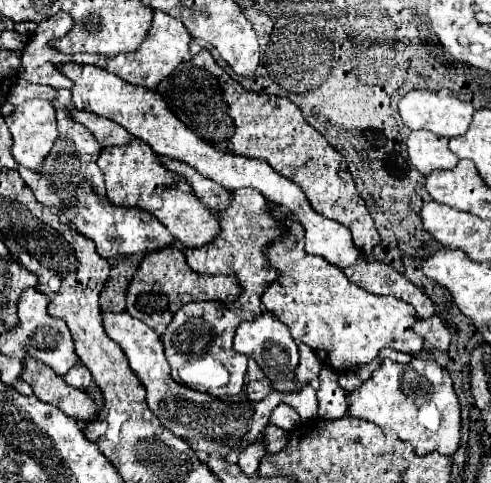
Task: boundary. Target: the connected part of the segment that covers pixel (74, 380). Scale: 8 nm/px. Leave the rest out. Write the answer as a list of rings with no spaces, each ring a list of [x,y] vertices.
[[[78,362],[72,370],[66,372],[64,380],[66,380],[70,386],[74,386],[74,388],[86,388],[86,386],[90,384],[90,380],[92,380],[92,374],[90,374],[90,370],[88,370],[82,362]]]

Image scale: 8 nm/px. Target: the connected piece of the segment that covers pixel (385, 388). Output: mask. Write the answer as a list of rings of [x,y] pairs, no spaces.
[[[388,358],[382,360],[382,366],[372,374],[370,380],[362,382],[358,390],[352,390],[348,394],[348,414],[354,418],[364,418],[368,422],[378,424],[386,432],[394,432],[400,440],[410,442],[414,448],[418,448],[418,454],[430,454],[440,452],[446,456],[452,456],[458,450],[460,442],[460,404],[452,388],[450,374],[438,366],[430,358],[412,358],[408,364],[398,364]]]

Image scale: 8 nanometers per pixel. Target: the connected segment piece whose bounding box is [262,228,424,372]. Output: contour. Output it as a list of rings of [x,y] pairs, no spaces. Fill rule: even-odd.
[[[294,228],[288,230],[282,238],[274,240],[270,246],[266,246],[264,256],[278,272],[278,278],[262,294],[262,306],[288,326],[296,342],[308,344],[324,366],[330,366],[336,372],[346,372],[358,364],[372,362],[378,356],[380,348],[394,348],[408,354],[416,354],[422,350],[424,340],[412,332],[412,324],[416,322],[412,306],[394,296],[370,294],[350,282],[336,266],[330,266],[330,262],[326,262],[322,256],[306,254],[304,238],[300,238]]]

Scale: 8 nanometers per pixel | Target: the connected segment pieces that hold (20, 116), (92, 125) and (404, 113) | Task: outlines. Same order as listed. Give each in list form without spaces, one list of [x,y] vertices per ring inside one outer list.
[[[28,100],[28,102],[16,106],[16,110],[10,116],[6,116],[4,120],[6,120],[12,140],[14,140],[12,150],[10,150],[14,160],[30,170],[38,170],[44,156],[50,152],[56,136],[59,136],[55,109],[44,100]]]
[[[74,104],[66,106],[66,110],[70,110],[70,118],[74,118],[74,122],[80,122],[82,126],[86,126],[96,142],[106,148],[106,146],[126,146],[126,142],[132,142],[134,136],[130,136],[122,126],[110,122],[108,118],[90,114],[86,110],[78,110]]]
[[[412,90],[400,100],[402,122],[410,130],[430,130],[438,136],[460,136],[472,122],[474,108],[456,98],[438,98],[430,90]]]

